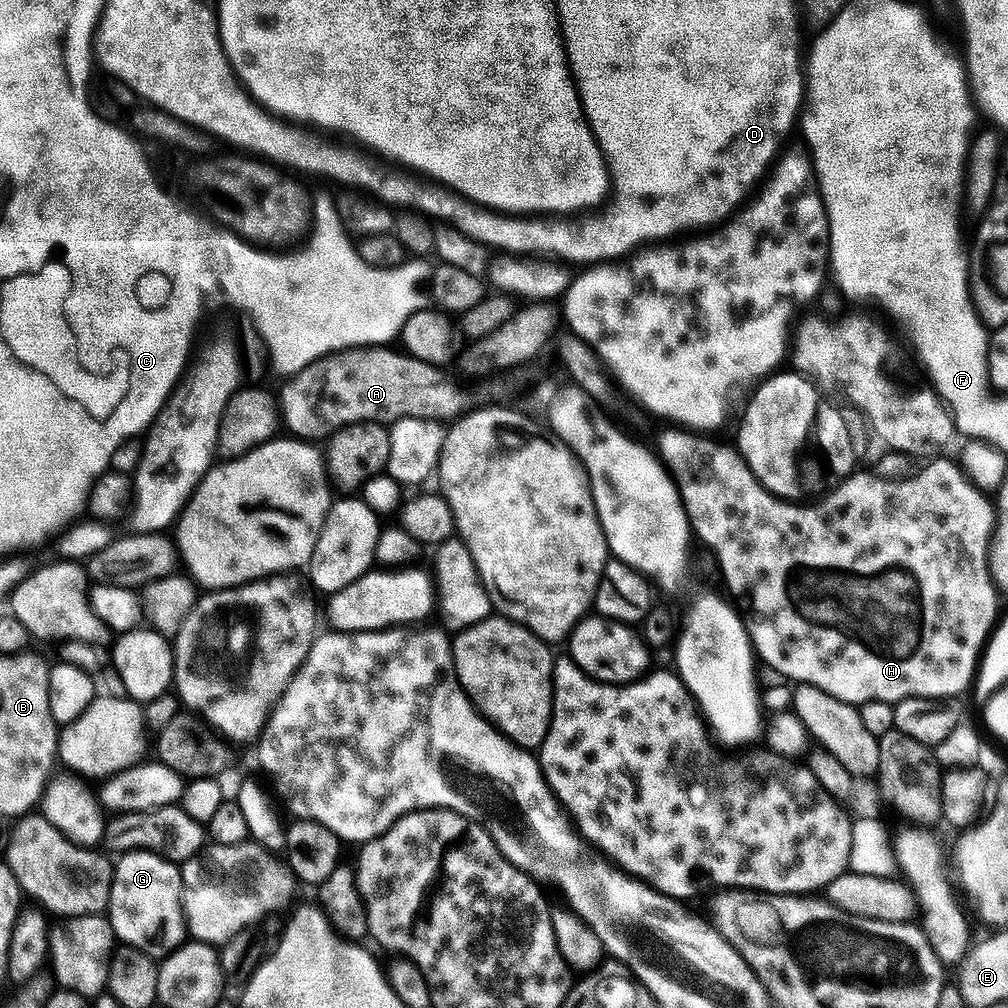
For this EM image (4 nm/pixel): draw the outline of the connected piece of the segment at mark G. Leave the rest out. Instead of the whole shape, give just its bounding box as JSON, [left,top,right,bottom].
[106,850,186,958]

